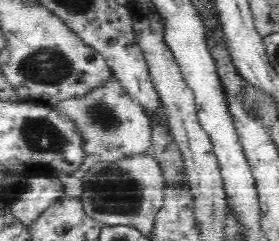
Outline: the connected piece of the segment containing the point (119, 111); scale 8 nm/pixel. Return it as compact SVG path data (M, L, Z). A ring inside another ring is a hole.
M116 78L106 87L95 88L83 99L69 99L55 108L76 121L86 140L87 162L73 175L82 177L93 164L104 161L115 163L122 159L135 158L136 155L151 154L153 126L145 116L144 110L120 86Z

